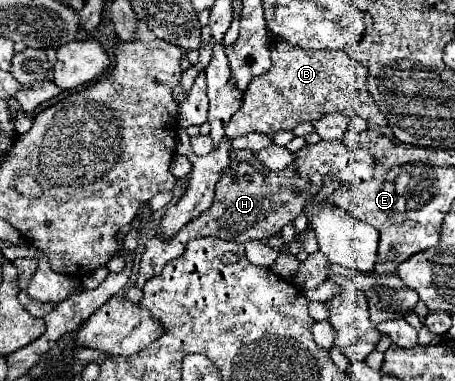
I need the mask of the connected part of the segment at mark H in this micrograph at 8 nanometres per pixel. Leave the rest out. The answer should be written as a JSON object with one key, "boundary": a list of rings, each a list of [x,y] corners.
{"boundary":[[[319,141],[317,145],[305,145],[295,153],[293,165],[283,171],[269,171],[261,175],[251,165],[235,165],[227,175],[223,175],[215,189],[215,201],[211,207],[201,213],[197,219],[189,221],[173,241],[163,241],[161,237],[153,235],[139,261],[137,273],[137,287],[143,289],[145,281],[159,275],[165,263],[177,259],[185,249],[185,241],[195,237],[217,237],[235,243],[247,243],[253,239],[269,239],[281,231],[281,227],[293,221],[305,207],[309,195],[319,193],[321,179],[325,175],[333,175],[343,183],[361,183],[373,177],[375,161],[365,149],[347,149],[341,141]]]}

